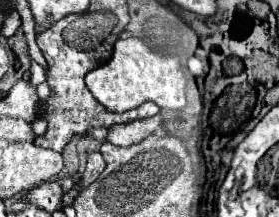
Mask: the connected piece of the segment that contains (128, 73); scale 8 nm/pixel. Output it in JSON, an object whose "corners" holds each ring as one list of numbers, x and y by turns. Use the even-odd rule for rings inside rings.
{"corners":[[121,37,115,43,113,55,107,63,85,75,85,85,97,97,97,101,109,111,129,111,145,101,157,103,161,109,183,109,185,107,185,75,177,57,159,55,149,49,137,37]]}

